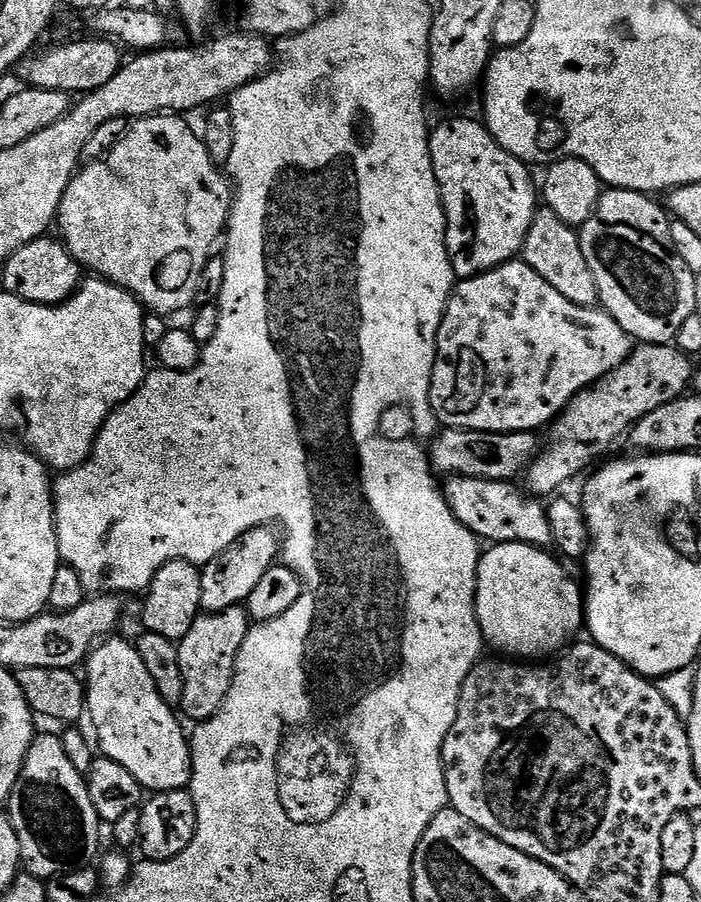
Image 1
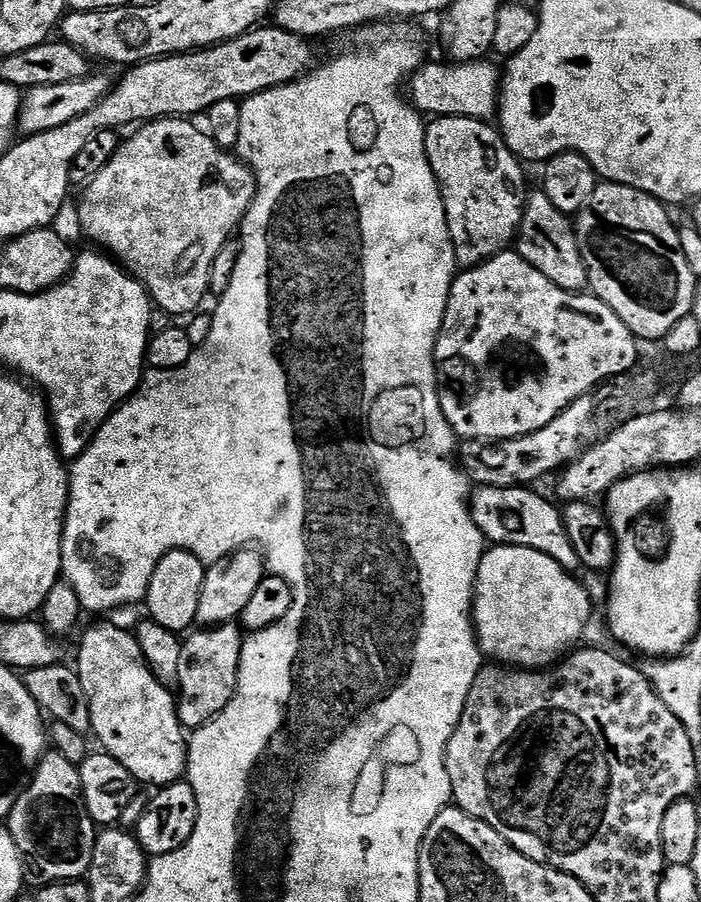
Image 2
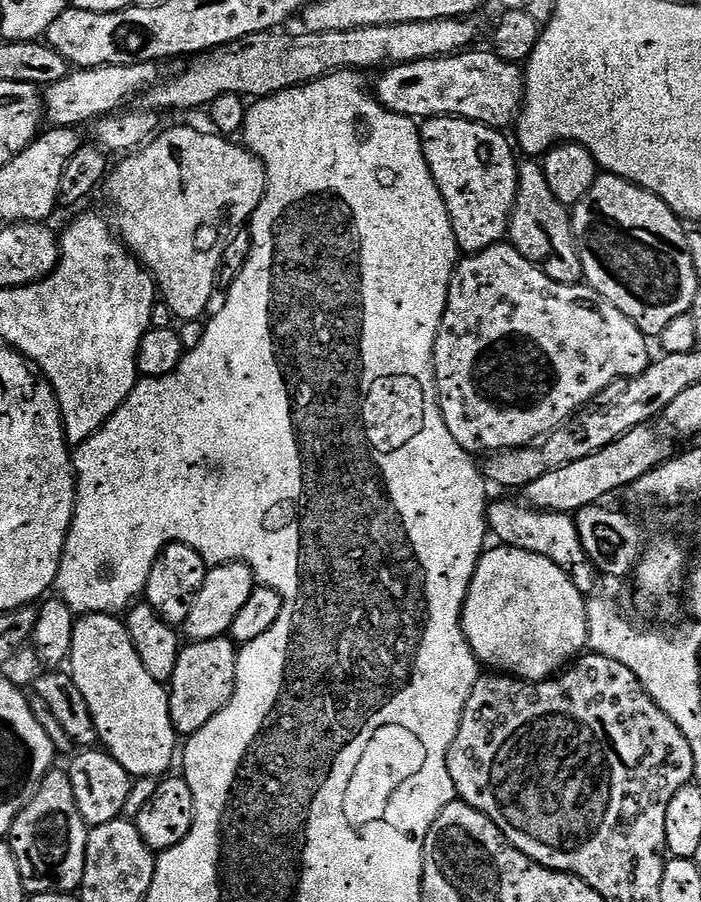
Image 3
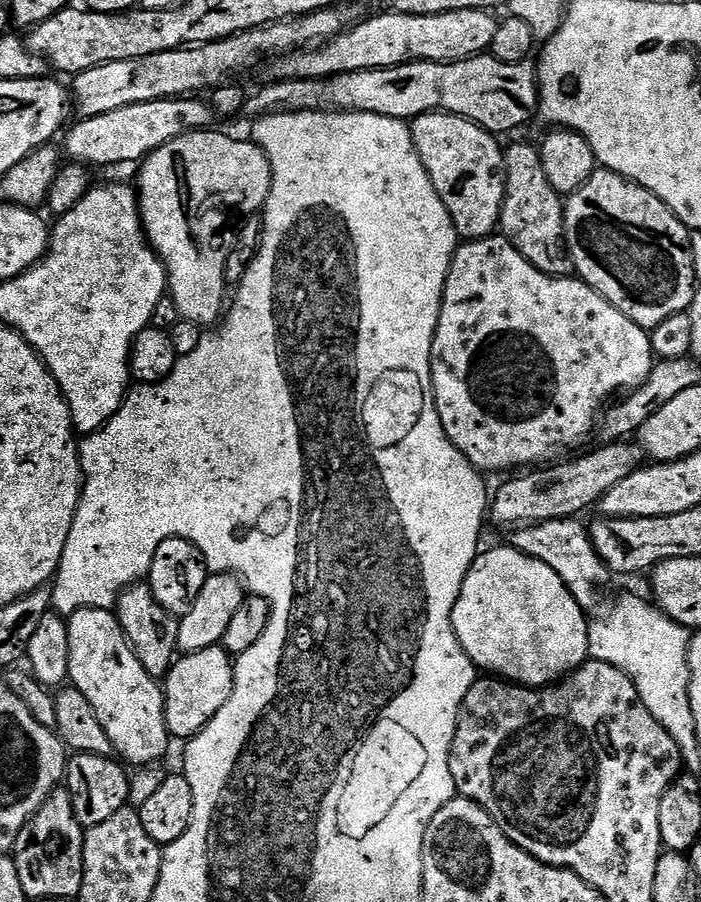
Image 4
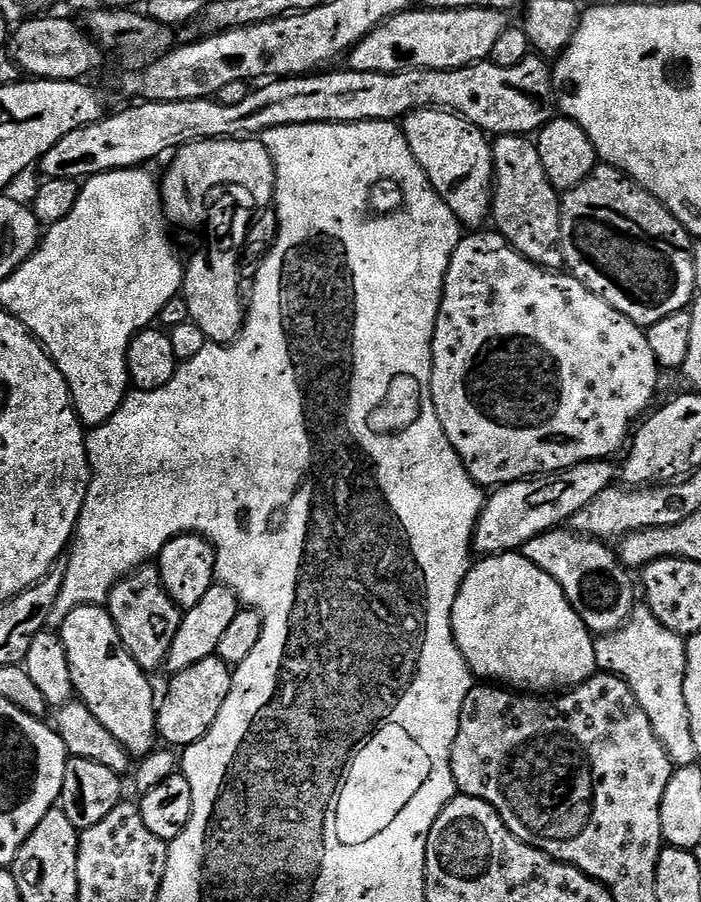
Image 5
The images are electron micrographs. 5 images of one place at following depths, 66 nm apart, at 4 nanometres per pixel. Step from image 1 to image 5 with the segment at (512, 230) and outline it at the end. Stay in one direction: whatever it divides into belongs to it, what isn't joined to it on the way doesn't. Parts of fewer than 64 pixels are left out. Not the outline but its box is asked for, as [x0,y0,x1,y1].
[402,108,494,230]

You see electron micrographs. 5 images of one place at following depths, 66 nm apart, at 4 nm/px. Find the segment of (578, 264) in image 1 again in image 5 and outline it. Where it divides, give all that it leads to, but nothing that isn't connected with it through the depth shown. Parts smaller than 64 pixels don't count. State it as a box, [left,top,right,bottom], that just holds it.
[491,136,565,270]

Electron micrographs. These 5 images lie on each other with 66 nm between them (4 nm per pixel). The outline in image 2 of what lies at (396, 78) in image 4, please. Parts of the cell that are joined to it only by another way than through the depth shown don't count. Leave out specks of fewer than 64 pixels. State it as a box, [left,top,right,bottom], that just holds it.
[406,58,502,121]

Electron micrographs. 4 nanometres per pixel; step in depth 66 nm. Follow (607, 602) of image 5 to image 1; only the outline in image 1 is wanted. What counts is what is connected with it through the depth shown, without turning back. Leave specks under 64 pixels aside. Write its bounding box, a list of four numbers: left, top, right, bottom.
[442,477,552,547]

